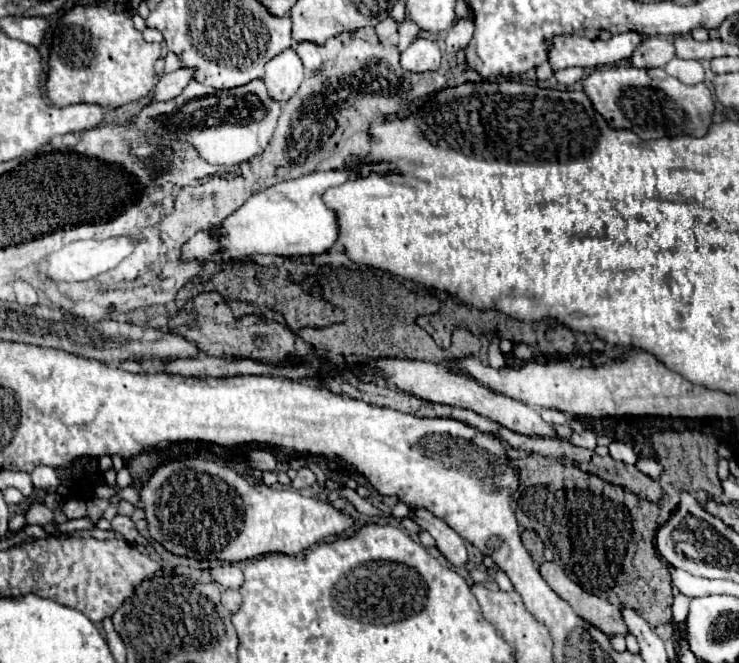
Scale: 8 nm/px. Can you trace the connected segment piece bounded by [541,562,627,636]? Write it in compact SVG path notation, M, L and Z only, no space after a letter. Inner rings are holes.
M543 562L541 576L549 584L549 588L559 598L563 598L585 622L593 624L595 628L603 630L605 634L619 634L619 636L627 634L625 622L621 622L619 608L603 598L597 598L595 594L585 592L561 570L559 564Z

